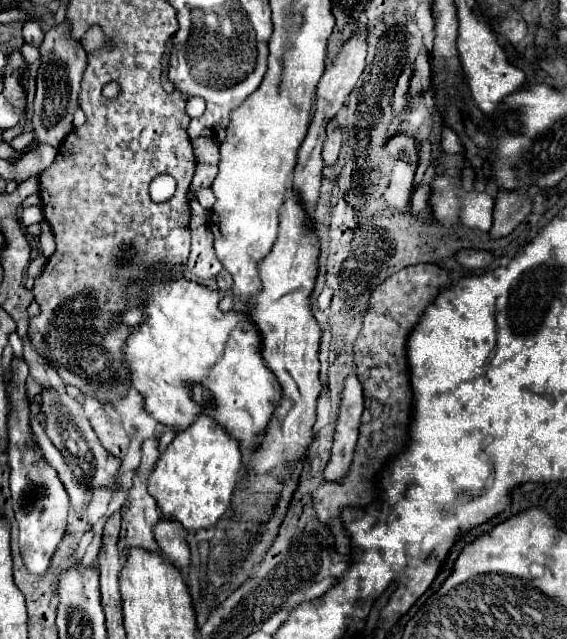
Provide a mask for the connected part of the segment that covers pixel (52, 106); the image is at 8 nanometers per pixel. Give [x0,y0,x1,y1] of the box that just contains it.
[23,23,87,155]

